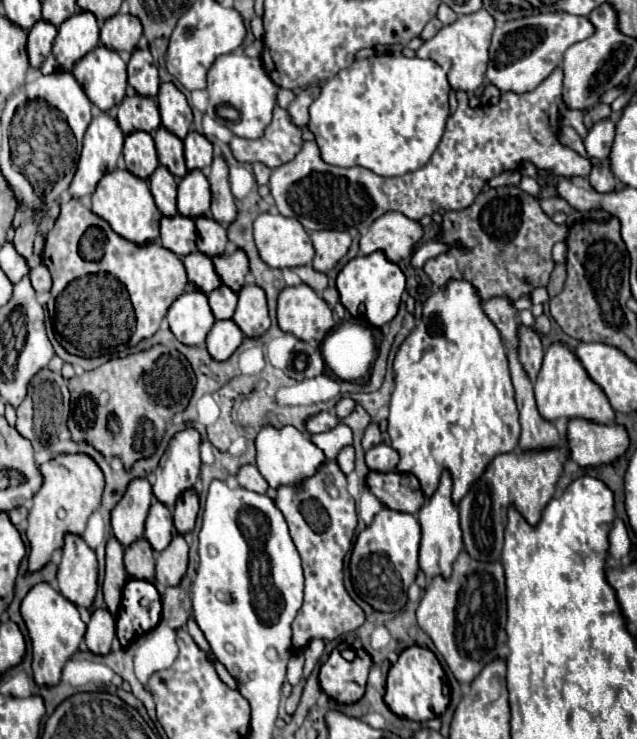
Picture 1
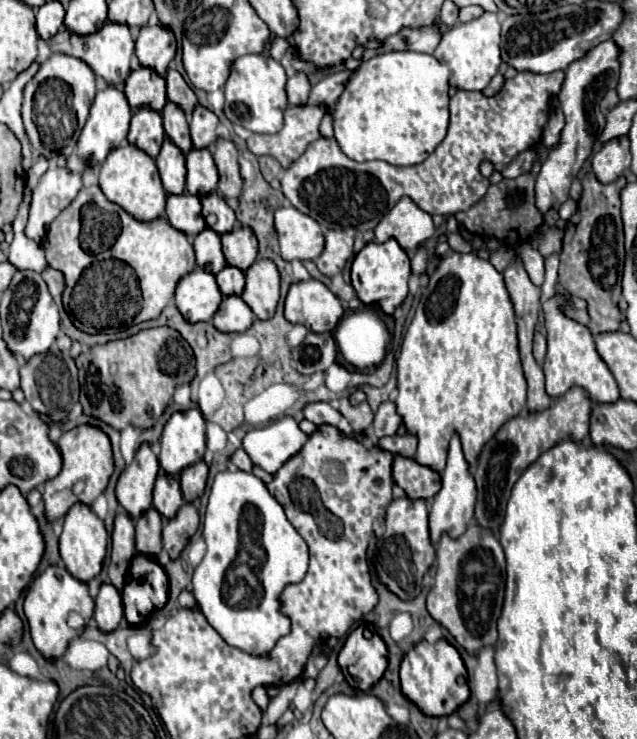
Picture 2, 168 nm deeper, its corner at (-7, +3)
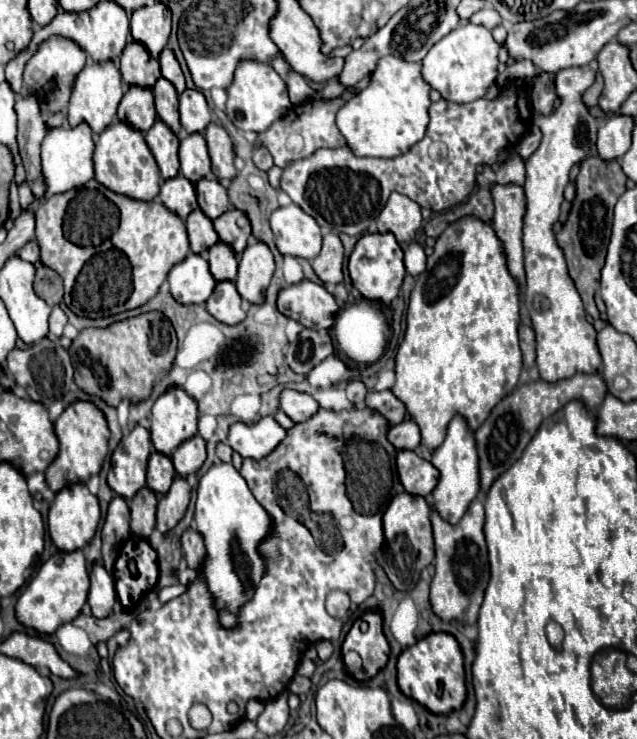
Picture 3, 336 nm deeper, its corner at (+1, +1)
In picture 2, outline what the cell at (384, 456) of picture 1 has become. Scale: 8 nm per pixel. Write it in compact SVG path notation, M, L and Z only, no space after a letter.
M404 434L404 436L384 436L384 438L378 440L378 446L380 446L380 450L386 450L386 452L390 452L394 456L414 458L418 442L410 434Z

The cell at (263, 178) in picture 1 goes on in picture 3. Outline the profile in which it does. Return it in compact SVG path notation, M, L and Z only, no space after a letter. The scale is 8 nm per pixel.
M260 146L258 150L254 150L254 164L260 168L260 170L270 170L274 166L274 160L272 160L272 154Z

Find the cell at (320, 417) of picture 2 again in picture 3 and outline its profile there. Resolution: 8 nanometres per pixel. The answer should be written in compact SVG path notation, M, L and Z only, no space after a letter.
M282 390L280 394L280 410L286 412L286 416L292 422L304 422L308 420L316 410L318 410L318 402L306 394L306 392L298 392L298 390Z

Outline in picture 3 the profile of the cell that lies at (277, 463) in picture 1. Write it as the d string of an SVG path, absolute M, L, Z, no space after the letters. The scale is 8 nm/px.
M262 416L258 422L234 422L228 432L228 446L232 446L242 458L260 460L268 456L286 436L286 430L272 418Z

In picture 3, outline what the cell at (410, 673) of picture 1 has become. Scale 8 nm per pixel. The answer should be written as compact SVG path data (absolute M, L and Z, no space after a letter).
M436 632L408 646L398 658L398 684L408 698L414 698L432 714L450 714L458 710L466 700L464 662L458 640L452 634Z

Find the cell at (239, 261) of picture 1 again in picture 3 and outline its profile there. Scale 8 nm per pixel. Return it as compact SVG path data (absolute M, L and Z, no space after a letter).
M230 208L222 216L218 216L214 220L214 228L216 228L220 240L230 244L236 254L242 254L242 250L248 244L248 236L252 236L248 216L236 208Z

